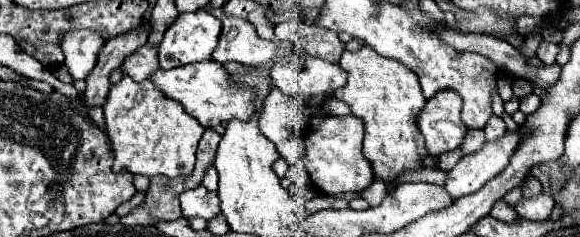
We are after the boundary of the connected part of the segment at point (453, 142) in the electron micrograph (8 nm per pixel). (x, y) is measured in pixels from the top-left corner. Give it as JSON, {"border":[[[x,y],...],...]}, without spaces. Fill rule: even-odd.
{"border":[[[441,91],[427,101],[427,105],[417,115],[417,127],[425,137],[427,153],[437,157],[441,153],[457,149],[467,127],[459,117],[461,97],[455,91]]]}

